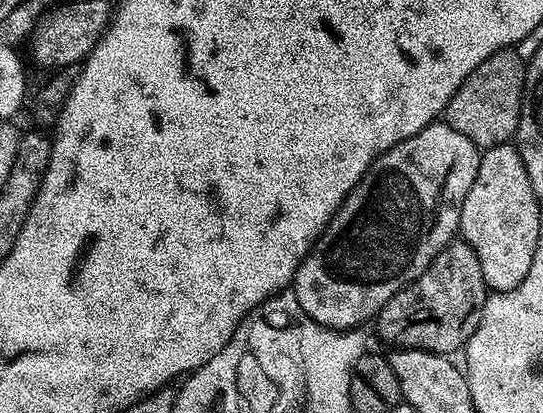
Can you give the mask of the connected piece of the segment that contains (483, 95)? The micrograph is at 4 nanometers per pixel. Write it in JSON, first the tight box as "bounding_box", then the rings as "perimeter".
{"bounding_box":[445,49,527,151],"perimeter":[[[514,49],[498,50],[485,60],[457,88],[445,111],[445,121],[461,136],[469,136],[480,151],[494,146],[508,145],[519,127],[519,113],[523,103],[523,81],[527,75],[524,59]]]}

